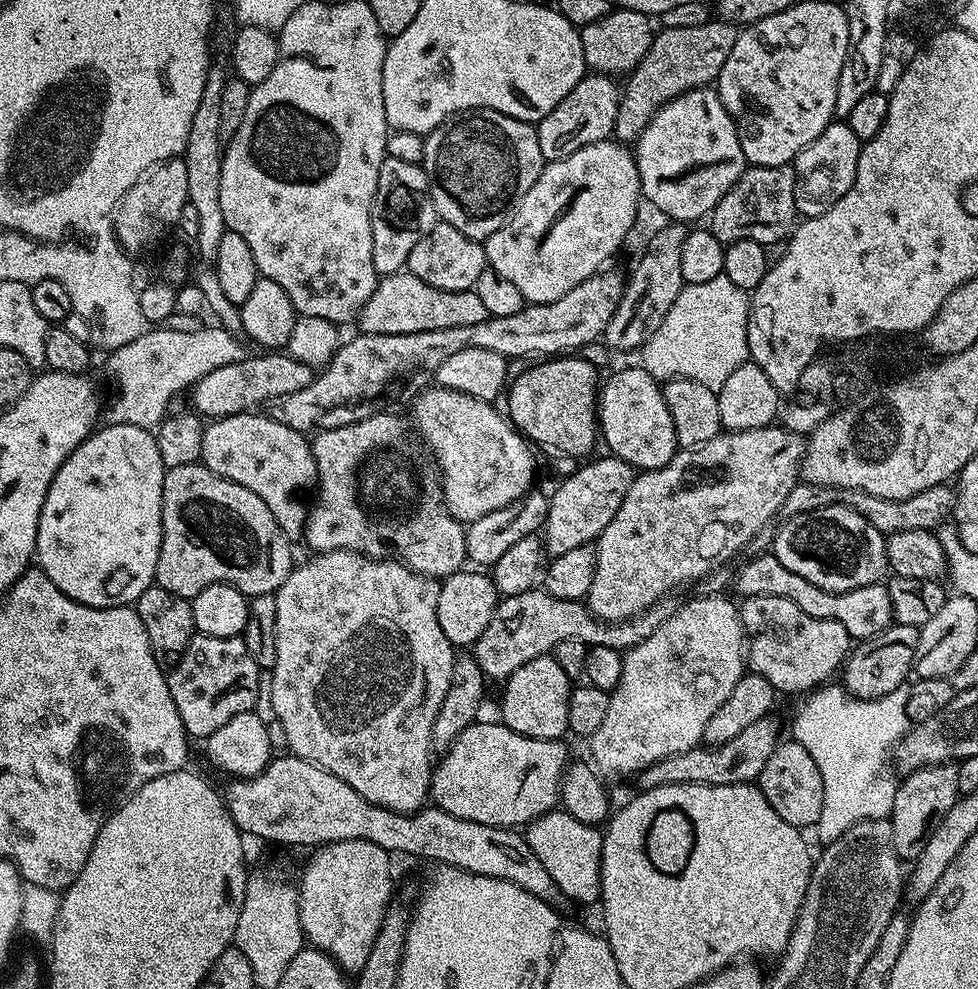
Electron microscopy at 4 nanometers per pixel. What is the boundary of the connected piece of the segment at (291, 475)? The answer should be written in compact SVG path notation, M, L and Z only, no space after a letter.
M255 411L239 412L233 416L213 419L202 434L202 454L199 463L205 464L214 474L238 486L246 486L246 490L258 494L258 498L266 502L270 514L274 514L274 522L278 522L280 529L289 538L303 537L304 525L308 522L310 497L316 487L316 463L309 437L282 422L273 420L271 415L256 415Z

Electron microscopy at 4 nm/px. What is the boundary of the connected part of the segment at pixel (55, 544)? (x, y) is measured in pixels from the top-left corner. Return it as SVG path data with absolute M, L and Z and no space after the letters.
M109 423L108 428L97 427L91 436L62 462L58 474L54 474L54 482L50 482L50 490L46 494L46 502L42 506L42 514L38 518L38 534L36 535L36 554L35 563L74 602L94 606L95 608L122 608L125 606L135 605L139 596L148 588L153 587L156 579L156 567L160 557L160 547L164 541L162 534L162 486L164 485L165 467L162 462L162 454L158 454L158 442L155 435L152 435L147 428L138 426L126 426L125 424Z

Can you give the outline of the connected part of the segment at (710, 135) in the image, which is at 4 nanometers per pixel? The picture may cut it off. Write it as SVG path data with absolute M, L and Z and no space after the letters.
M715 87L695 88L662 106L654 118L634 141L634 155L640 179L640 195L648 200L672 222L700 222L716 208L716 203L738 182L744 173L746 161L742 154L742 142L738 142L736 121L720 101Z

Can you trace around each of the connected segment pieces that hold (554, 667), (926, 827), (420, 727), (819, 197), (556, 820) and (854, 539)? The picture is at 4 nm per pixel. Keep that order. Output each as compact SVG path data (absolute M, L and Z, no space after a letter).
M551 654L534 658L518 666L518 670L514 670L514 674L503 681L499 723L526 738L559 740L568 732L568 711L573 687L573 681Z
M925 764L917 772L909 772L897 783L892 807L892 841L896 855L904 862L915 862L918 854L930 842L930 834L938 830L938 822L946 818L950 806L959 800L958 770L956 764Z
M334 550L309 555L305 564L297 563L291 574L282 582L276 591L278 602L278 622L276 623L276 657L273 672L273 704L278 722L282 722L282 730L286 730L286 748L291 755L300 756L303 760L322 766L322 770L330 770L334 778L342 778L346 786L358 790L362 798L372 804L382 806L391 812L411 814L425 807L432 787L432 769L434 753L432 750L432 727L434 718L438 718L438 710L450 690L452 671L457 653L454 645L442 634L442 626L438 622L438 594L440 584L433 577L423 576L410 570L398 560L373 560L360 552L350 550Z
M833 122L796 155L791 166L794 170L794 202L801 217L817 216L830 210L830 206L854 186L861 147L858 134L850 130L847 122Z
M563 810L542 814L523 829L524 841L538 854L538 862L546 866L550 878L569 901L595 905L600 898L600 859L602 858L601 829L594 824L578 822L578 818Z
M835 504L789 516L783 523L772 540L771 555L776 556L786 570L806 578L806 582L814 582L814 586L822 586L822 590L845 592L885 579L884 572L889 571L885 533L866 522L853 508Z

